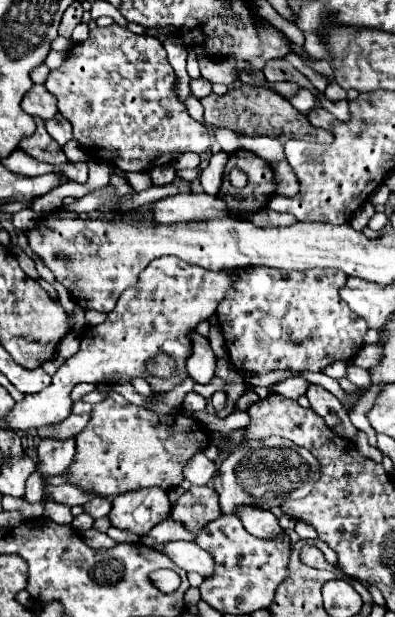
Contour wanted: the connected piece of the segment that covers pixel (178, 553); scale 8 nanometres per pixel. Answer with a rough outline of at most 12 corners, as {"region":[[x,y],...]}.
{"region":[[194,541],[158,545],[184,571],[214,573],[214,559]]}

